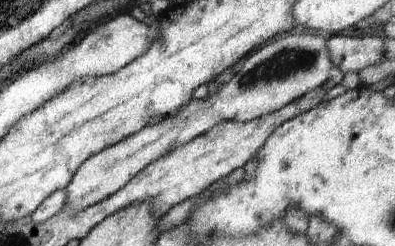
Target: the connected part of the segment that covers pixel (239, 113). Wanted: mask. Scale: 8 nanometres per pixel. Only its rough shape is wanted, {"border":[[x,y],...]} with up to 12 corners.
{"border":[[320,36],[276,37],[215,95],[82,162],[65,187],[81,212],[143,167],[244,123],[335,72]]}

